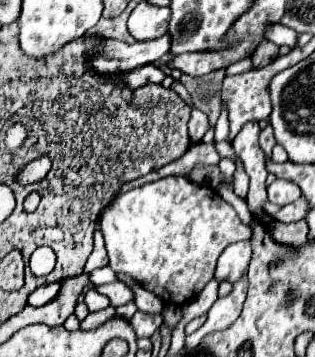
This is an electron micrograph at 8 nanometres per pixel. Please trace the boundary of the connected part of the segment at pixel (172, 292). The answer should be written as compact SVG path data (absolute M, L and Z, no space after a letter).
M167 176L119 196L101 218L101 230L109 254L109 266L137 280L145 290L155 292L165 304L185 304L197 296L213 278L219 254L233 242L249 240L251 228L245 226L231 204L211 188L195 184L183 176Z

